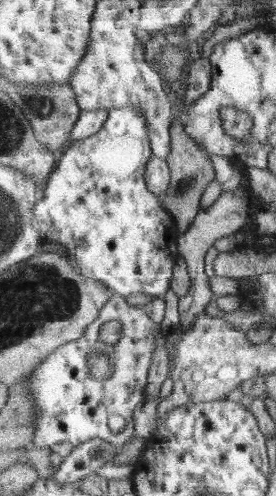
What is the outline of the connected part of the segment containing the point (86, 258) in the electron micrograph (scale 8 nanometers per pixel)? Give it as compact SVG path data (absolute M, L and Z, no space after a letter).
M132 107L114 109L97 135L68 144L40 194L35 210L44 243L58 243L65 247L66 253L74 256L81 273L103 282L123 298L139 293L160 298L165 296L180 257L177 241L181 233L176 221L164 209L161 198L148 187L145 179L152 156L148 121L144 115Z

